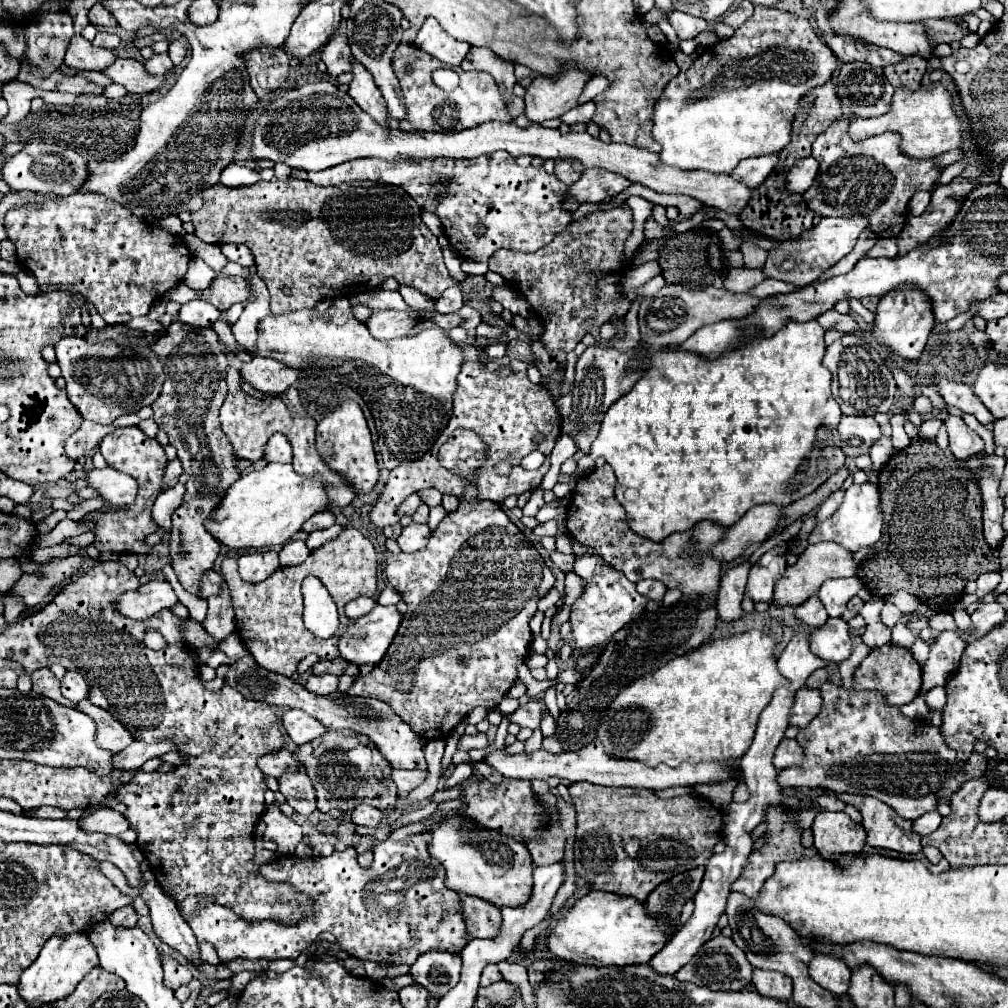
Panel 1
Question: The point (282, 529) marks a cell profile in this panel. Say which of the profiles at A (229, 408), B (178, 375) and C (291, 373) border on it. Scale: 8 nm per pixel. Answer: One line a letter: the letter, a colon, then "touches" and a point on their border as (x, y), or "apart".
A: touches (317, 480)
B: touches (216, 509)
C: apart

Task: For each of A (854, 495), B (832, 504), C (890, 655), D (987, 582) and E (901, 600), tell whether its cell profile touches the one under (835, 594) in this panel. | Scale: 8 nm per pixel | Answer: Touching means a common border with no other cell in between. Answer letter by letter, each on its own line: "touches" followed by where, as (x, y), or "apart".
A: apart
B: apart
C: apart
D: apart
E: apart

